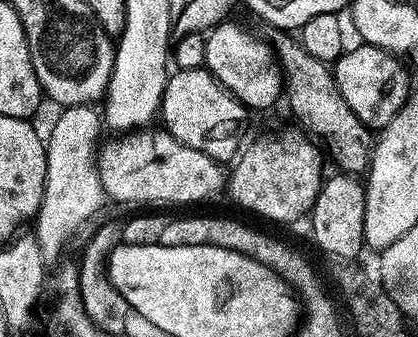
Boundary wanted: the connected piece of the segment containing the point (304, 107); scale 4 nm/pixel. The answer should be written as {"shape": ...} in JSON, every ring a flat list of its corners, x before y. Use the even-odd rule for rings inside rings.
{"shape":[[284,34,281,36,284,37,282,37,281,40,278,42,275,41,274,47,276,49,277,55,280,57,280,67,284,73,284,83,286,85,286,100,288,96,288,104,290,107,292,107,293,114,298,116,302,121,308,123,309,126,312,127,313,130,316,131,322,139,324,139,325,145,323,144,323,147,326,149,326,152,326,147,328,147,329,154,332,155,334,159,336,159,336,164,338,167,340,167,337,169,343,170,345,173,348,174,363,173,370,163,370,149,373,147,374,144,373,137,368,137,368,132,370,132,369,125,365,124,364,121,360,119,358,113,355,112,355,110,353,110,352,107,350,107,350,105,348,105,347,102,344,100,344,96,340,92,340,85,334,75,333,69,329,67,329,65,325,63,325,61,319,60,318,58,314,58,311,54,309,54,309,52,307,52,307,50,305,50,305,48,302,45,300,45,299,39,292,37,291,40,291,38,288,37,291,35,288,34]]}

